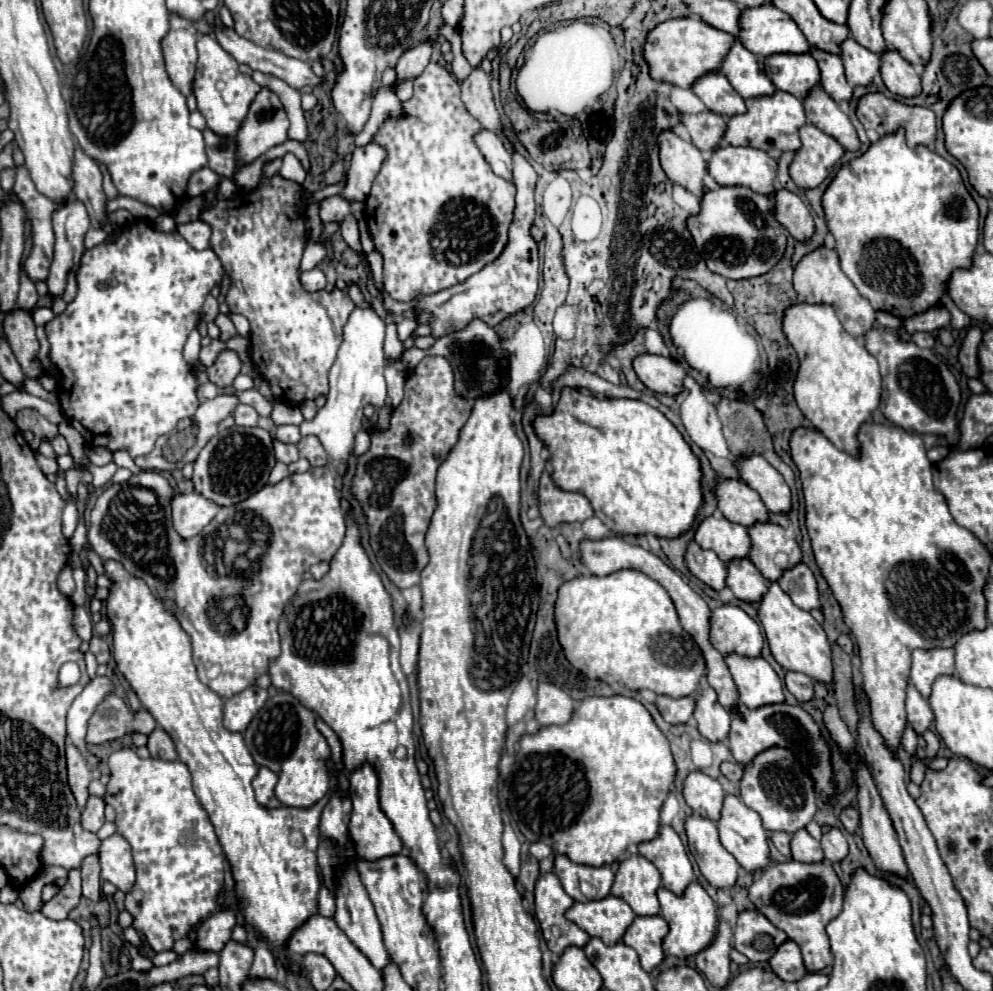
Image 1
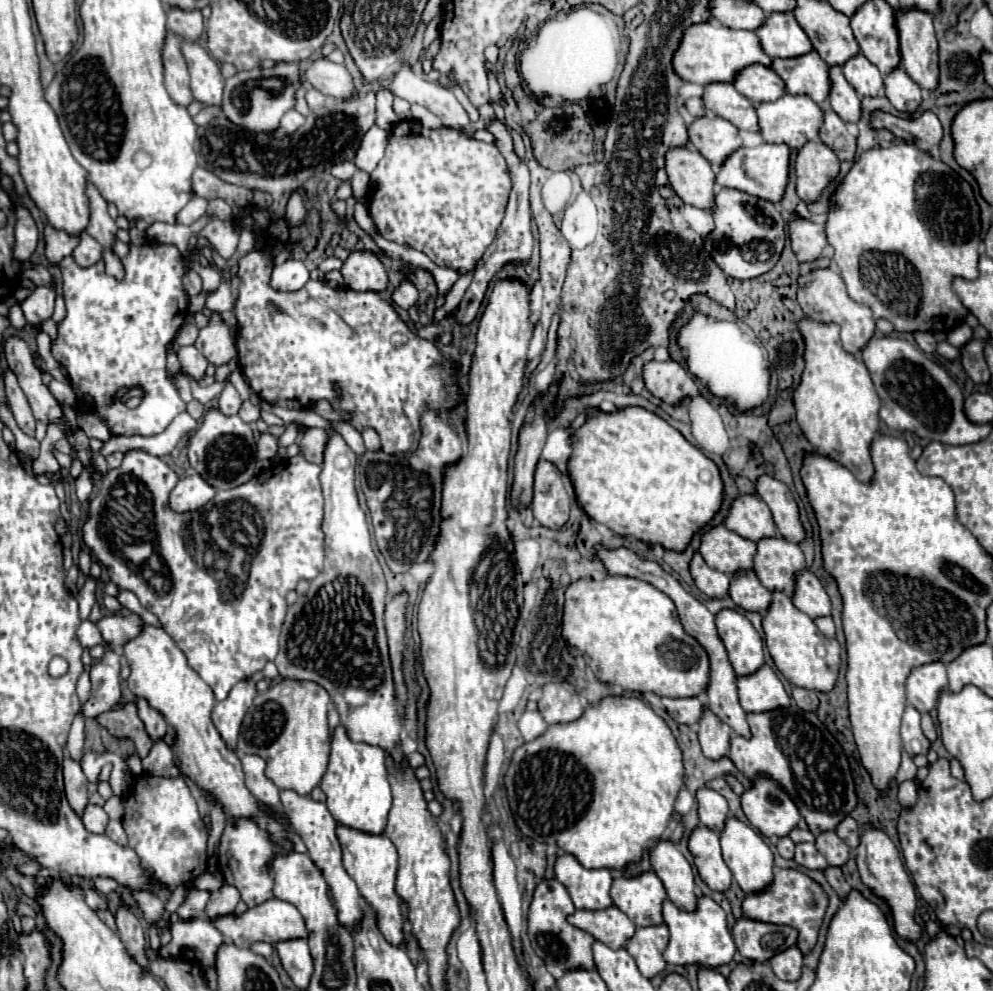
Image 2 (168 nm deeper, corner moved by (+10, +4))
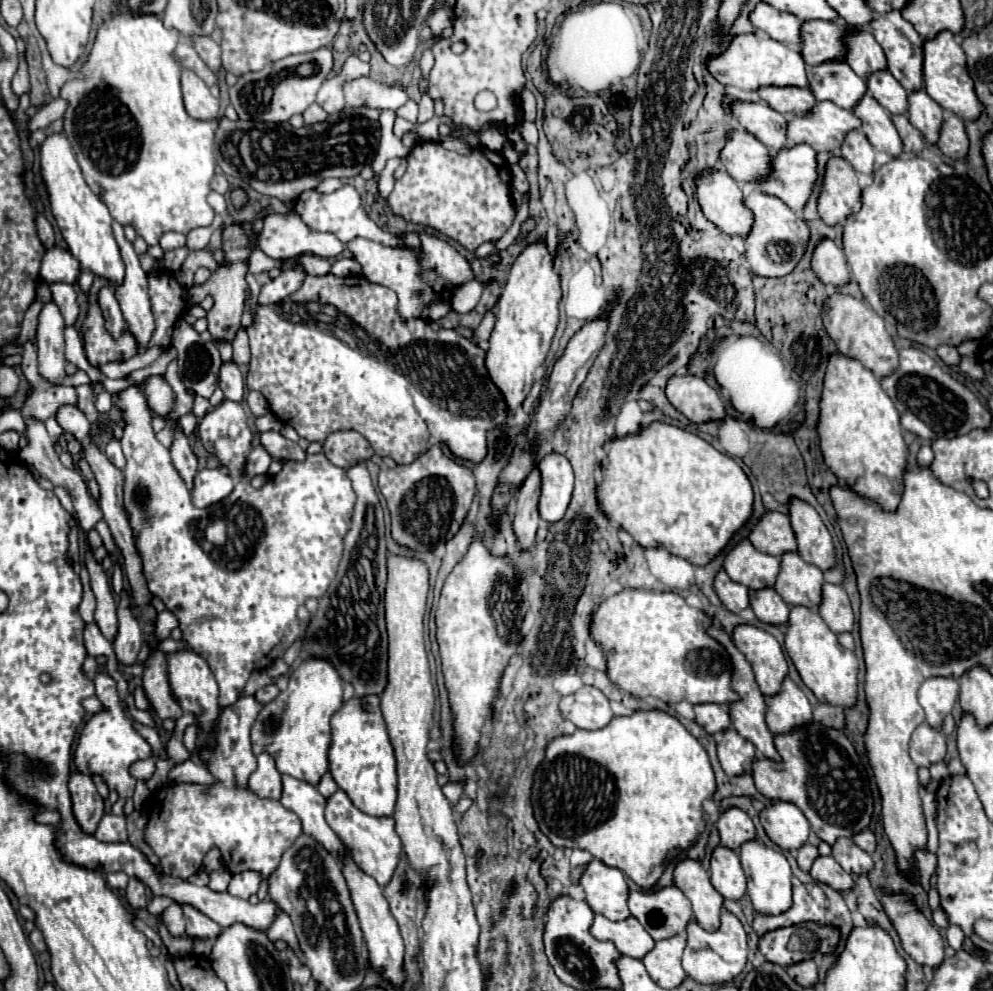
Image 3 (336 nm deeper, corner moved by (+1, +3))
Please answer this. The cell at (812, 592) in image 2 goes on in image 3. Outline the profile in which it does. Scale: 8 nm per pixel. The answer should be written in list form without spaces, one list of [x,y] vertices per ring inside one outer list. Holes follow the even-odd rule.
[[[827,582],[823,584],[823,598],[821,604],[817,606],[817,612],[835,634],[851,632],[853,612],[849,606],[849,598],[841,586]]]

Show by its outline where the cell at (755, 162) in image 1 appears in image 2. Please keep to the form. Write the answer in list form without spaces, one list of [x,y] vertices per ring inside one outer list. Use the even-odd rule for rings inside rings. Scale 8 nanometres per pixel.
[[[760,143],[756,147],[740,147],[734,151],[716,177],[716,183],[722,187],[732,187],[744,191],[748,195],[778,203],[784,197],[788,185],[788,169],[790,169],[790,147],[786,143]]]

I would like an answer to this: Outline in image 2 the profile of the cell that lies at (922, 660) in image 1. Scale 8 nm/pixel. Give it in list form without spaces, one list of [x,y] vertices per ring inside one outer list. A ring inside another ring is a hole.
[[[928,663],[916,667],[906,681],[908,703],[920,713],[928,713],[936,707],[938,697],[946,687],[948,687],[948,677],[944,663]]]

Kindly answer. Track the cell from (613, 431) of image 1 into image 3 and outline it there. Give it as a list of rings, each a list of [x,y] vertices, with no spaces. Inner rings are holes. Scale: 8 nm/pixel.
[[[653,422],[635,434],[611,440],[607,466],[597,484],[597,498],[603,514],[629,532],[641,546],[665,548],[695,566],[705,566],[721,552],[729,538],[749,520],[753,508],[753,488],[741,466],[727,454],[721,454],[703,438],[671,424]]]

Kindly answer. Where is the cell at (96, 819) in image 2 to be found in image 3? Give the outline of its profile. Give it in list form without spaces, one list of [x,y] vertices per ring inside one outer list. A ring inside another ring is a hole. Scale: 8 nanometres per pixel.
[[[103,814],[95,834],[101,842],[125,842],[127,840],[127,828],[125,828],[125,816],[115,814]]]

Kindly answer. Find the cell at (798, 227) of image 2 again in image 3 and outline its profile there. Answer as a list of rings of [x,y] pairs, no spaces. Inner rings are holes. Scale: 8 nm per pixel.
[[[829,238],[819,240],[819,244],[815,246],[815,252],[811,256],[811,268],[819,276],[819,280],[829,286],[841,286],[851,280],[843,250]]]

